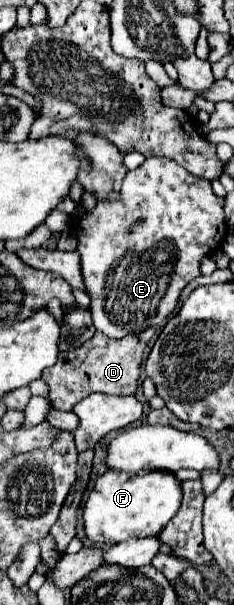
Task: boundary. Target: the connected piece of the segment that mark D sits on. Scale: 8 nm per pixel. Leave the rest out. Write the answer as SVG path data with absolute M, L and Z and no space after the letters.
M99 331L83 343L79 349L59 353L57 363L45 371L41 377L49 385L49 401L61 411L71 411L77 401L91 393L107 395L135 395L137 381L141 375L141 361L145 343L137 335L127 335L123 339L109 339Z

